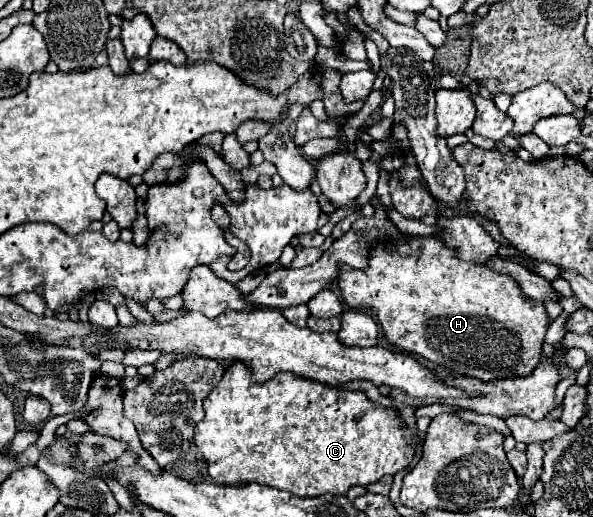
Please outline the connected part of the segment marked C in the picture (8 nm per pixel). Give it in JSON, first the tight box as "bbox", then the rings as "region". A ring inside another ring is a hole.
{"bbox":[194,361,414,497],"region":[[[234,361],[224,377],[220,379],[220,383],[216,385],[216,389],[212,389],[212,393],[204,399],[204,419],[196,425],[196,433],[194,433],[194,443],[198,445],[198,449],[202,451],[206,463],[208,463],[208,475],[220,483],[220,485],[244,485],[244,483],[258,483],[258,485],[266,485],[266,487],[276,487],[276,489],[284,489],[288,493],[294,493],[296,497],[316,497],[316,495],[346,495],[350,487],[354,485],[370,485],[376,483],[382,475],[394,475],[400,469],[408,467],[414,459],[414,449],[406,443],[402,431],[402,421],[398,419],[398,413],[394,409],[386,409],[382,405],[372,403],[362,391],[346,391],[346,389],[334,389],[316,381],[308,381],[304,377],[296,377],[294,373],[288,371],[280,371],[276,373],[270,381],[264,383],[254,383],[252,381],[252,371],[248,369],[248,365],[244,365],[244,361]]]}

